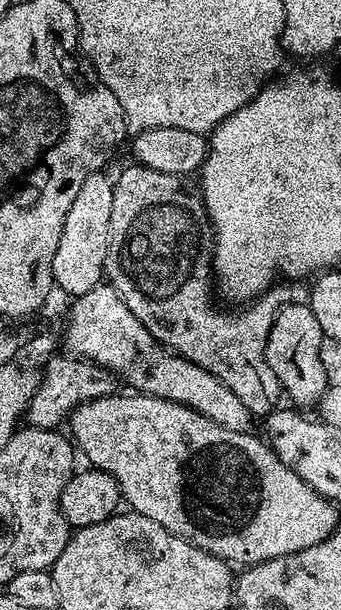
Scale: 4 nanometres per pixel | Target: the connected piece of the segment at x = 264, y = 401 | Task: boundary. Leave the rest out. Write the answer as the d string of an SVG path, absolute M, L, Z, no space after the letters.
M139 164L131 165L120 175L115 175L112 184L114 204L110 207L110 244L106 248L104 265L107 285L116 289L126 308L130 308L130 312L134 312L134 316L138 316L148 331L173 354L182 355L198 364L198 368L206 368L206 372L222 380L222 384L226 384L226 388L246 404L253 416L271 414L281 405L282 391L278 376L274 376L274 368L270 368L266 360L266 344L278 312L283 306L299 303L299 292L292 287L295 285L277 284L243 308L219 310L214 297L212 223L204 209L203 198L193 187L191 190L184 186L185 179L181 175L154 172L154 168Z

